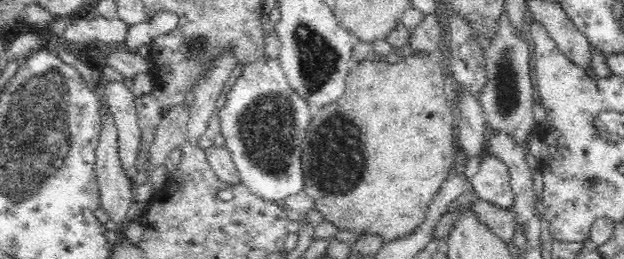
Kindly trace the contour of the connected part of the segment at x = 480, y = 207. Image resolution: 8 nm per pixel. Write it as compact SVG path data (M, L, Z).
M478 199L470 206L475 216L486 224L496 236L506 243L513 240L513 234L518 228L515 213L507 208L501 208L486 200Z

